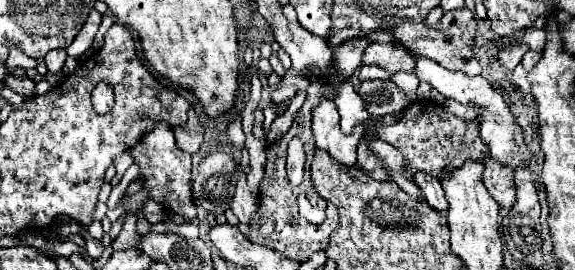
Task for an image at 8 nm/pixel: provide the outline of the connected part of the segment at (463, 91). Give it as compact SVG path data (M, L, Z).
M417 56L417 78L429 82L433 90L441 92L447 98L453 98L461 104L473 102L475 106L481 108L481 112L477 116L481 120L481 136L493 150L493 156L501 158L501 164L517 168L519 164L523 164L531 158L531 152L525 148L523 132L521 132L519 124L515 124L515 118L511 116L505 100L493 90L493 86L485 78L481 78L481 76L471 78L471 76L465 76L463 72L449 72L445 68L441 68L439 64L435 64L433 60L425 60L423 56Z

